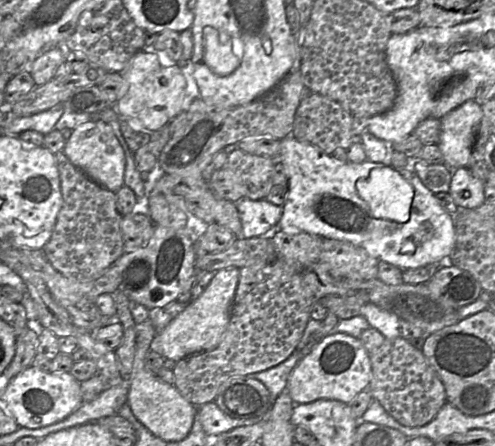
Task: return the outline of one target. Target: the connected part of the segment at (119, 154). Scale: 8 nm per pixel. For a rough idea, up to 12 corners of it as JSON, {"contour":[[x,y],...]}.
{"contour":[[88,121],[62,150],[102,187],[123,185],[125,154],[110,125]]}

